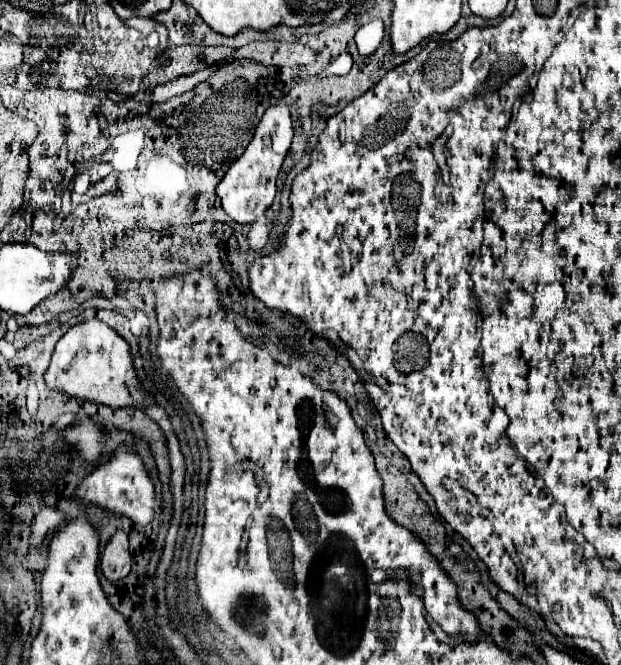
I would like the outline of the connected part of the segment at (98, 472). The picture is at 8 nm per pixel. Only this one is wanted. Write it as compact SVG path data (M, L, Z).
M129 446L117 448L117 452L107 462L101 462L93 470L93 474L89 474L79 484L75 498L101 504L105 508L105 512L117 512L117 514L129 516L135 524L151 522L153 508L155 508L155 490L149 480L149 474L145 472L141 458Z

